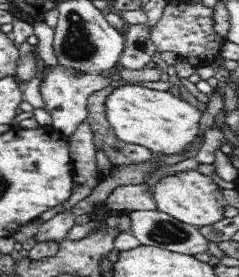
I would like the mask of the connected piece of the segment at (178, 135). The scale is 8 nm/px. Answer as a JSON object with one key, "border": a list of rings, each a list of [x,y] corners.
{"border":[[[127,85],[116,88],[108,96],[105,119],[116,137],[123,142],[141,145],[153,153],[177,155],[197,139],[201,111],[184,101],[178,94],[140,85]]]}

